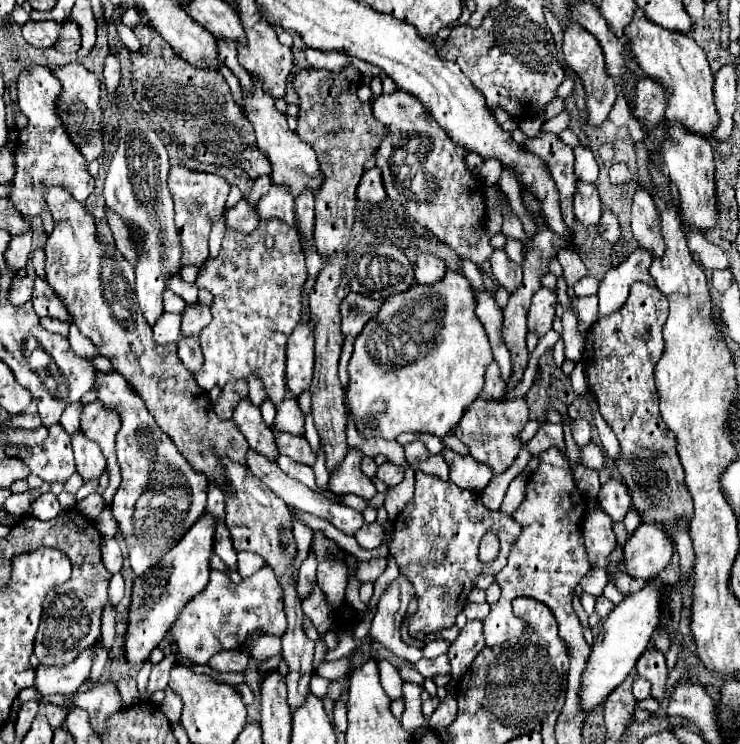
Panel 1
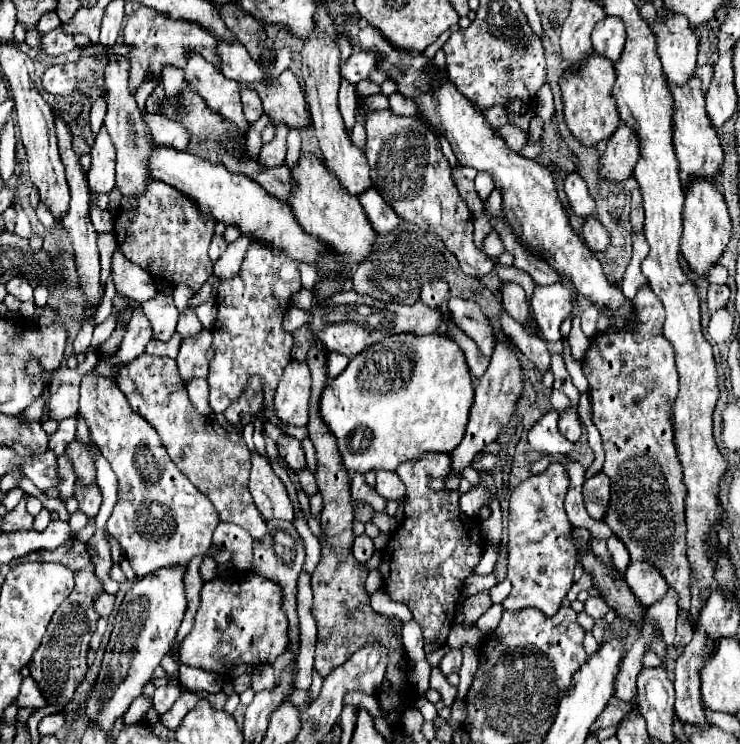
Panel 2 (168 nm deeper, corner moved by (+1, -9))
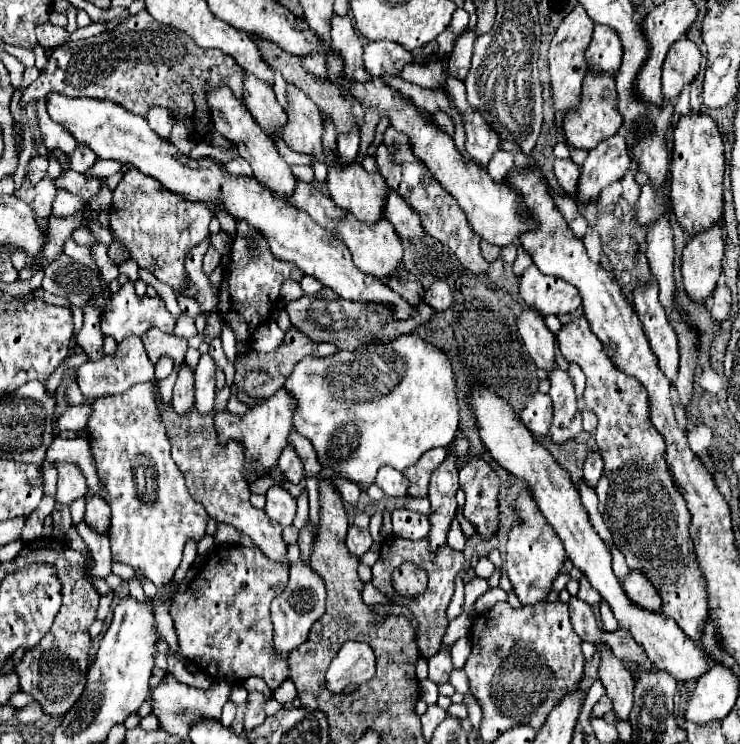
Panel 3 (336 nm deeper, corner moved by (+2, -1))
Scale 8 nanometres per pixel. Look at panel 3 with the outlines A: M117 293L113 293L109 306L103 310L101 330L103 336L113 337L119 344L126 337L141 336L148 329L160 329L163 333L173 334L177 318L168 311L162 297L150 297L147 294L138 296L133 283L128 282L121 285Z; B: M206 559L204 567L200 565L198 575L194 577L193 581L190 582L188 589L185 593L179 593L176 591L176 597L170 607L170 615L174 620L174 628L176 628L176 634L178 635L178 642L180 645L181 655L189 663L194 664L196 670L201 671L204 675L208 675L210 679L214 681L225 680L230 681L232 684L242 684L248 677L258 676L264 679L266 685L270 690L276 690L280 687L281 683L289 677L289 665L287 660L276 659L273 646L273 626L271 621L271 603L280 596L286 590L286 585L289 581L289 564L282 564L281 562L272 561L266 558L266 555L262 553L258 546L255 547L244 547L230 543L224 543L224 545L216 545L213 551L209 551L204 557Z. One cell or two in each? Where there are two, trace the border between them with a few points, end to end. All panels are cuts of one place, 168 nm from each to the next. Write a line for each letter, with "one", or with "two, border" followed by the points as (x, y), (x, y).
A: one
B: one

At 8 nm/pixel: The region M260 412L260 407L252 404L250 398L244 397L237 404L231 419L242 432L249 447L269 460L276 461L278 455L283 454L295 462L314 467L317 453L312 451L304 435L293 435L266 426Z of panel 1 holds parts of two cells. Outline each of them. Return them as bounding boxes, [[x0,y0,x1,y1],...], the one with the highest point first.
[[231,397,280,461],[273,428,317,467]]

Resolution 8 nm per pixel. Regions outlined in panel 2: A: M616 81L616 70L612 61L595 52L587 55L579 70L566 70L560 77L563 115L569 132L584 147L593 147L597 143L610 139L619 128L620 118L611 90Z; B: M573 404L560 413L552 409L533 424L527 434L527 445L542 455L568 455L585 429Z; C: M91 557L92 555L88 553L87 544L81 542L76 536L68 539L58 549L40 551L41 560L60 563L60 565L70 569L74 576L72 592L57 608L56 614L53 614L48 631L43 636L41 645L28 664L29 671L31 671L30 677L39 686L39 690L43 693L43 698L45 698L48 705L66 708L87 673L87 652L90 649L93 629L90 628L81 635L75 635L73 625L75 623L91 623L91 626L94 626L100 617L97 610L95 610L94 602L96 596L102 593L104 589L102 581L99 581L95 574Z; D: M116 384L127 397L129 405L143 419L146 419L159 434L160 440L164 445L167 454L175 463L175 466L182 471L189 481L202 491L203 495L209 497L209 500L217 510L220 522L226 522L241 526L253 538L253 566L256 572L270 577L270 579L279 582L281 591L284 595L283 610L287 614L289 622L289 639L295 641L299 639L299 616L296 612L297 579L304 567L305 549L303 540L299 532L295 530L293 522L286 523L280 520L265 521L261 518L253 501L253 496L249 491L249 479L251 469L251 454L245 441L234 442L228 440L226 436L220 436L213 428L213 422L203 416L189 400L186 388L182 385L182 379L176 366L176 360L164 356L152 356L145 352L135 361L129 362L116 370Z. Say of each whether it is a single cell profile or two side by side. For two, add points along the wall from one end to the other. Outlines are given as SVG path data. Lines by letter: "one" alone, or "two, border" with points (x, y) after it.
A: one
B: two, border (559, 413), (557, 417), (558, 429), (566, 438), (574, 443)
C: one
D: two, border (266, 522), (267, 531), (265, 536), (261, 541), (254, 542)

